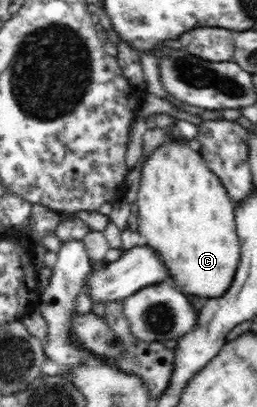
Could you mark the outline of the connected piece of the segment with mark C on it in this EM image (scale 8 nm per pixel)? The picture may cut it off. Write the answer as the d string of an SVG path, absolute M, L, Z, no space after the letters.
M162 144L141 165L136 229L162 257L171 281L189 297L217 298L232 284L241 256L235 204L225 186L204 166L202 152L186 144Z

